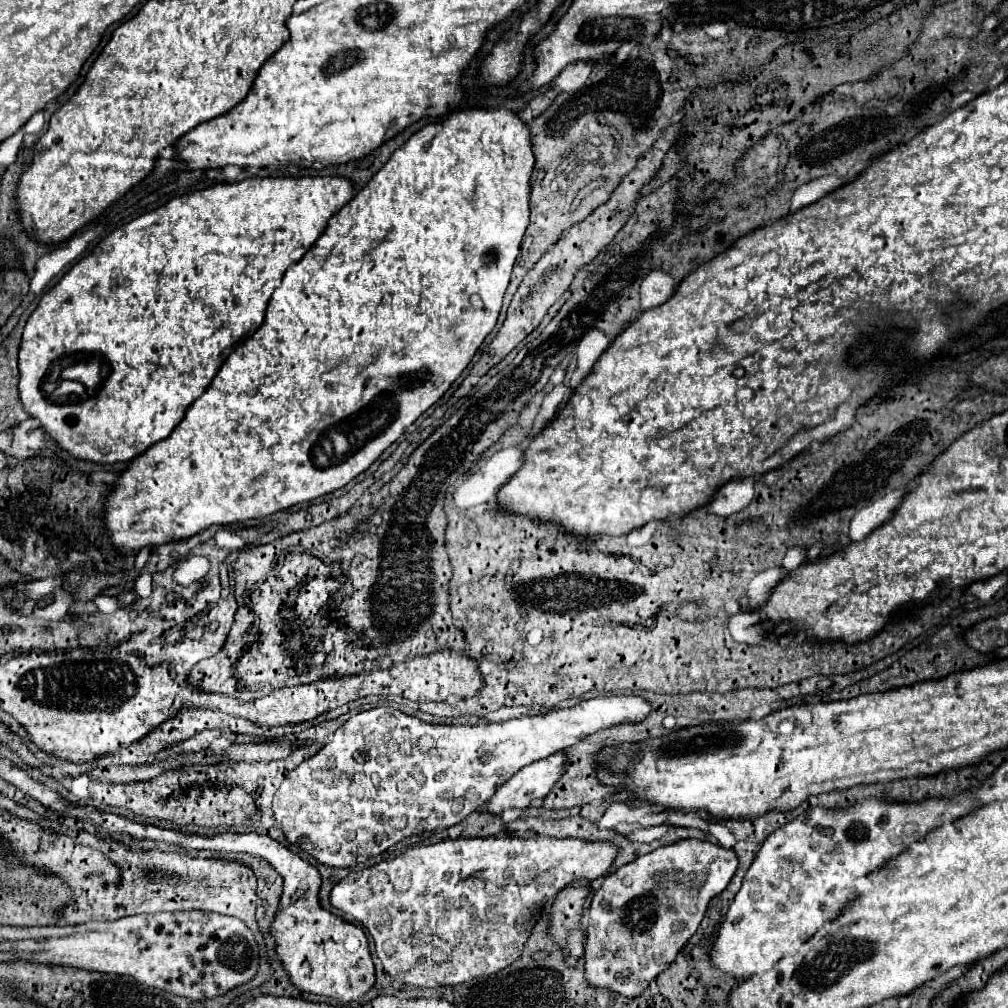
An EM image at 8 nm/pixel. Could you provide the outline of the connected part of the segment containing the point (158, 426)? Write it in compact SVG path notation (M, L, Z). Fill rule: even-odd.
M339 176L325 178L249 178L233 184L215 184L211 188L193 192L191 196L179 196L165 206L147 212L129 224L117 228L107 238L103 238L91 254L81 258L39 302L27 320L21 350L19 350L19 394L25 412L39 418L41 428L55 440L61 448L83 460L99 464L129 462L143 454L149 446L165 440L173 428L183 418L185 410L195 398L199 398L213 376L219 372L225 358L233 352L237 344L253 336L253 332L263 324L265 308L273 290L281 284L285 270L299 262L303 254L313 246L313 242L323 234L329 218L339 212L353 198L353 182Z

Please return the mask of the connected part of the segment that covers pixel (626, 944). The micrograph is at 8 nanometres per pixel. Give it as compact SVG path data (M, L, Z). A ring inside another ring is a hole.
M679 840L611 872L589 906L585 980L621 996L639 996L697 932L709 900L725 890L735 870L733 850L701 840Z

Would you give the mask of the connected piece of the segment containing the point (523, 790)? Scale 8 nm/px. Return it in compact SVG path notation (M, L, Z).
M561 750L549 758L521 768L513 778L507 780L507 784L497 788L495 796L481 810L501 814L507 808L525 808L531 800L545 798L551 792L553 784L563 776L565 764L567 756Z

